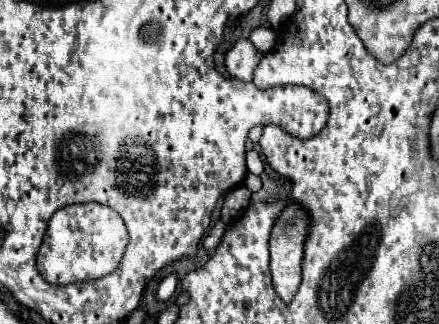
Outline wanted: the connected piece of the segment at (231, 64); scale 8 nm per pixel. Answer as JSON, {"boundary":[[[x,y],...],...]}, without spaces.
{"boundary":[[[240,39],[228,53],[226,53],[226,71],[240,79],[240,81],[252,81],[254,69],[260,61],[262,53],[256,51],[256,47],[248,39]]]}

